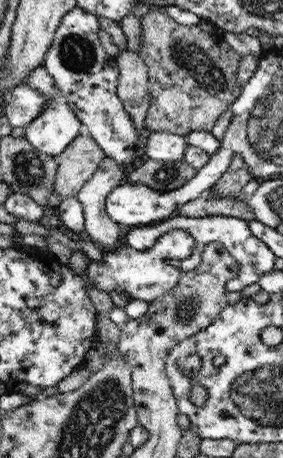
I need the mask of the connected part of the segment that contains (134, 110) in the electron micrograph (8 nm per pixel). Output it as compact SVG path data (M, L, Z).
M124 50L117 58L120 70L117 93L138 129L140 143L144 145L149 131L145 121L151 102L146 62L137 52Z

